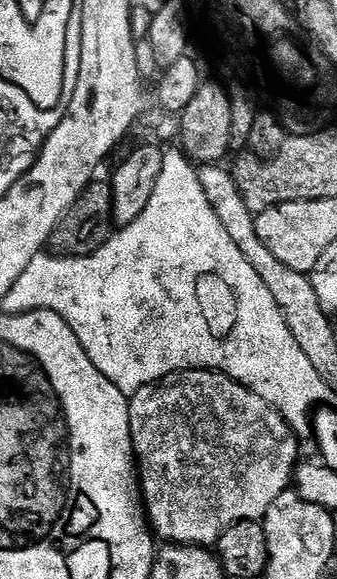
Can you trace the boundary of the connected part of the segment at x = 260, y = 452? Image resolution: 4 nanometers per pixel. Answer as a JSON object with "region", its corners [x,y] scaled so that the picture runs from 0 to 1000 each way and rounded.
{"region":[[[555,637],[546,644],[507,644],[460,665],[436,665],[389,680],[380,701],[392,781],[409,798],[409,843],[421,853],[421,870],[433,881],[439,905],[478,936],[516,941],[638,943],[653,926],[685,907],[718,903],[721,898],[780,902],[789,883],[801,883],[801,869],[813,869],[825,855],[858,850],[872,831],[878,805],[893,794],[890,775],[878,770],[884,767],[878,750],[858,734],[843,732],[837,717],[825,717],[825,710],[813,710],[813,703],[801,703],[789,689],[754,682],[754,675],[718,668],[718,661],[682,655],[668,644],[632,644],[623,637]]]}

